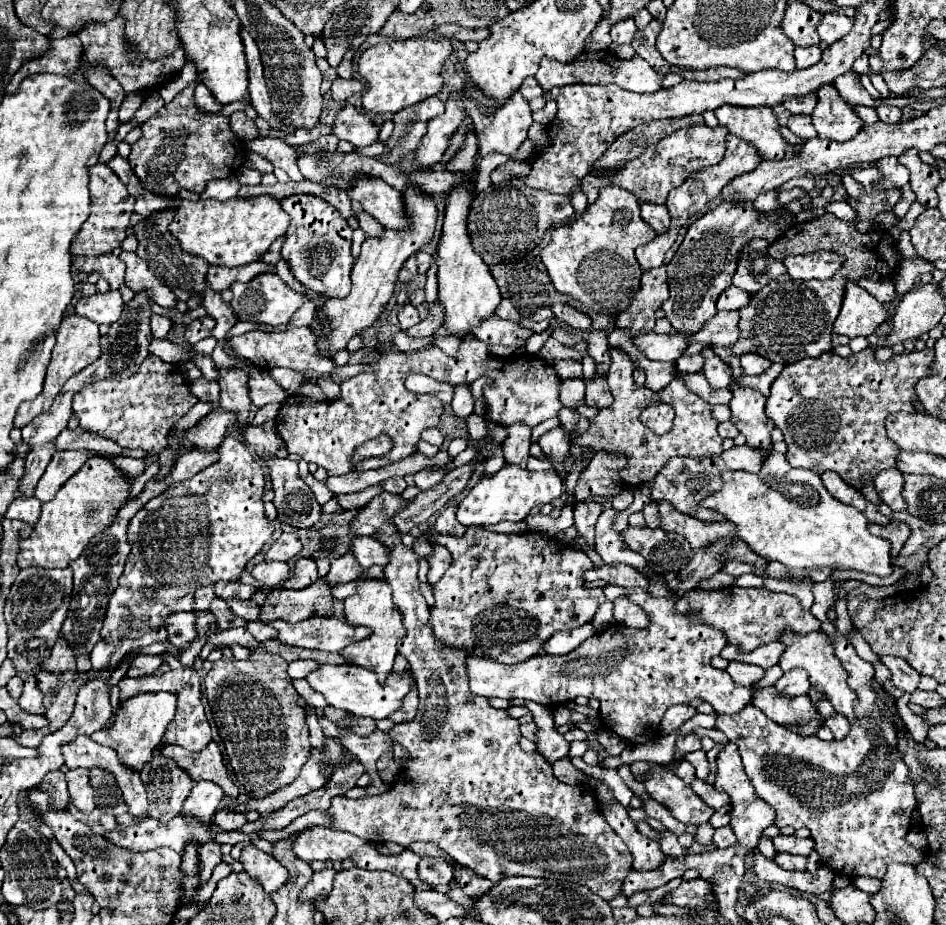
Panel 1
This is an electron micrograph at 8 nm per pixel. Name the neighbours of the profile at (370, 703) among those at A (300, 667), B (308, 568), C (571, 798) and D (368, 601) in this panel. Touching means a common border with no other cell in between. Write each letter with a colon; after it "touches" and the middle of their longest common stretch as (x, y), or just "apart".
A: touches (312, 671)
B: apart
C: touches (413, 676)
D: touches (373, 671)

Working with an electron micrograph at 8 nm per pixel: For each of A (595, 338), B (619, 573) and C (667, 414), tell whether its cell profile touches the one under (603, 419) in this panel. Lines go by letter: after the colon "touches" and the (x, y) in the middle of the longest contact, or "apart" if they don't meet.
A: touches (610, 362)
B: apart
C: touches (649, 427)

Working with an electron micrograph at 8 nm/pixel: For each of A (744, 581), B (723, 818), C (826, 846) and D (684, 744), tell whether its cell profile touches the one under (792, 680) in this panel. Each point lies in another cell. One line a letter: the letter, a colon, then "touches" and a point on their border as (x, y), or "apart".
A: apart
B: apart
C: apart
D: apart

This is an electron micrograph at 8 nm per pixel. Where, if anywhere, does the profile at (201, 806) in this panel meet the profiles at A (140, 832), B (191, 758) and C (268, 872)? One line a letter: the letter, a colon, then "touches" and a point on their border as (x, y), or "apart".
A: touches (195, 818)
B: touches (212, 781)
C: apart

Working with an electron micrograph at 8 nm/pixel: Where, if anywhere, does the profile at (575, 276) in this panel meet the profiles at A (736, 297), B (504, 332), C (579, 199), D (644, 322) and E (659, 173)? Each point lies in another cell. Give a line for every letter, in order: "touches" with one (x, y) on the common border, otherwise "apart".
A: apart
B: apart
C: touches (584, 213)
D: touches (633, 296)
E: touches (627, 191)

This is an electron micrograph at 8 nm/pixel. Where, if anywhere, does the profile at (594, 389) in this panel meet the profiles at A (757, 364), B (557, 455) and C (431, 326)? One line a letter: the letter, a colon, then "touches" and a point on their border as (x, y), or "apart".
A: apart
B: apart
C: apart

